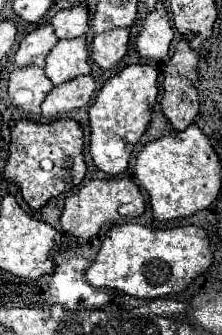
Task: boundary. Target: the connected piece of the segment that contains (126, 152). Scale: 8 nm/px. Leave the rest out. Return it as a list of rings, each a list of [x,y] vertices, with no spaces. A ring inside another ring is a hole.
[[[134,64],[134,66],[126,66],[120,74],[112,76],[102,90],[96,96],[96,102],[92,104],[92,108],[88,110],[90,116],[90,154],[92,160],[96,164],[98,170],[110,174],[110,176],[118,176],[128,168],[128,160],[130,154],[134,150],[134,146],[138,144],[138,140],[142,138],[142,134],[148,128],[150,122],[150,114],[152,114],[152,106],[156,102],[156,94],[158,94],[158,70],[148,66],[148,64]]]

